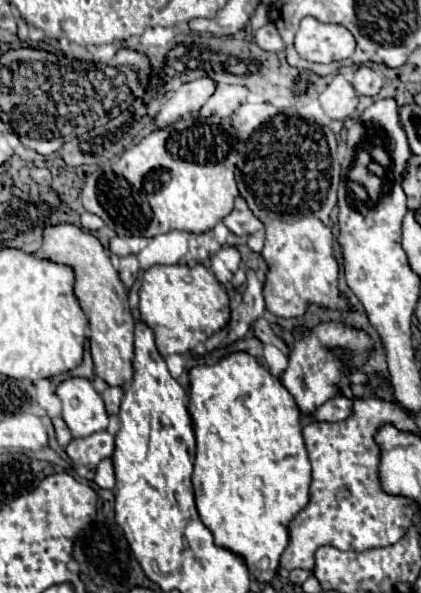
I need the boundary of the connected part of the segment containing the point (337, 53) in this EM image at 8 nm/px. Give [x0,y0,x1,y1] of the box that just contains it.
[294,18,356,64]

